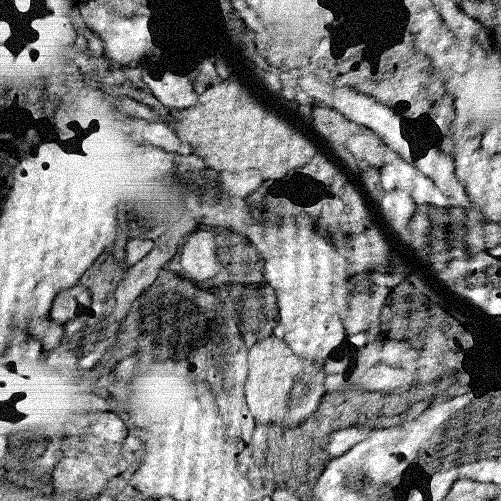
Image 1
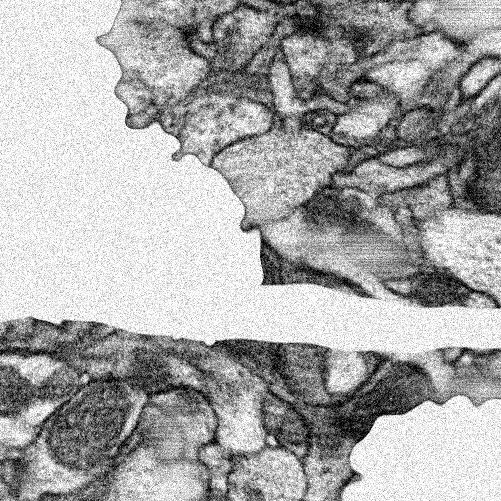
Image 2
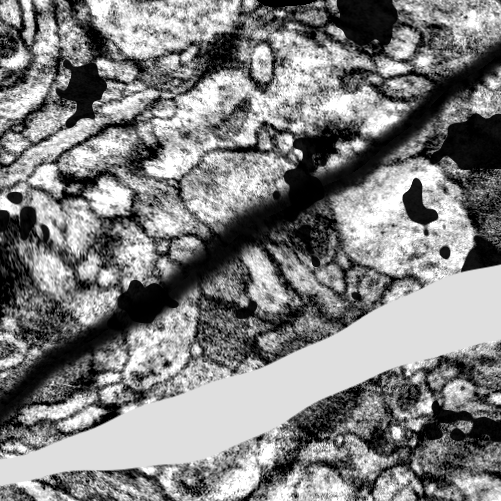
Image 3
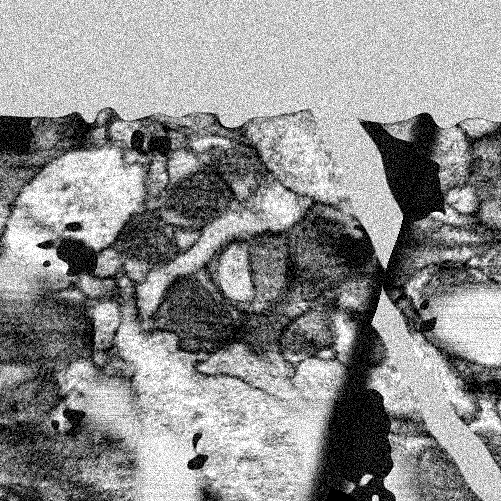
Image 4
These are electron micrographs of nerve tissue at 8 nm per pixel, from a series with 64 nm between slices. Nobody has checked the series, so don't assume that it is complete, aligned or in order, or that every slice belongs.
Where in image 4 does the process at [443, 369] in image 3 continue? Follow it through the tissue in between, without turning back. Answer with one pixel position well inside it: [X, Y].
[94, 288]

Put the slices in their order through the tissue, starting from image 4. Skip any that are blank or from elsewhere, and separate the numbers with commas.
4, 2, 1, 3

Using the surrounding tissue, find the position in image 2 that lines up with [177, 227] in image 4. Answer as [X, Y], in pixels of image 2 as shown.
[406, 280]

